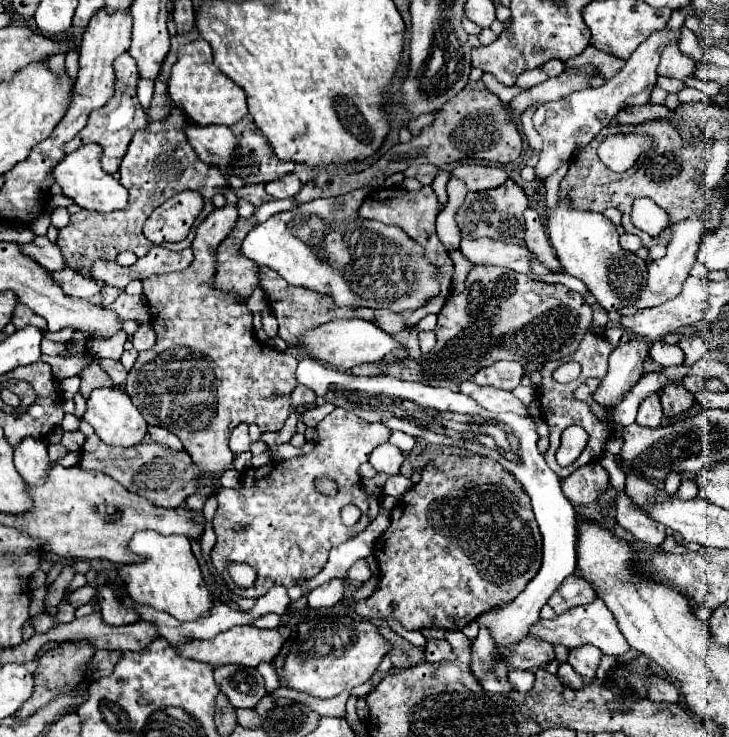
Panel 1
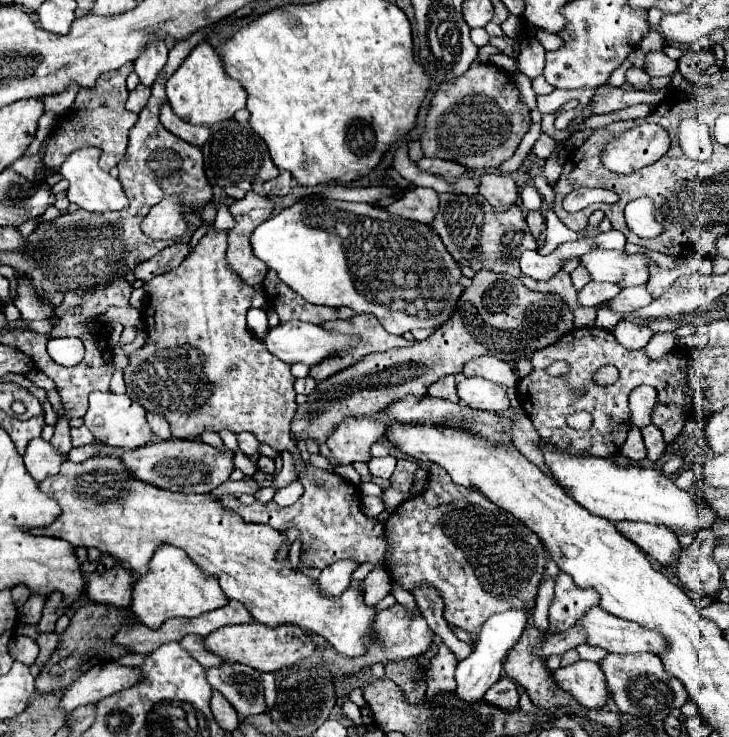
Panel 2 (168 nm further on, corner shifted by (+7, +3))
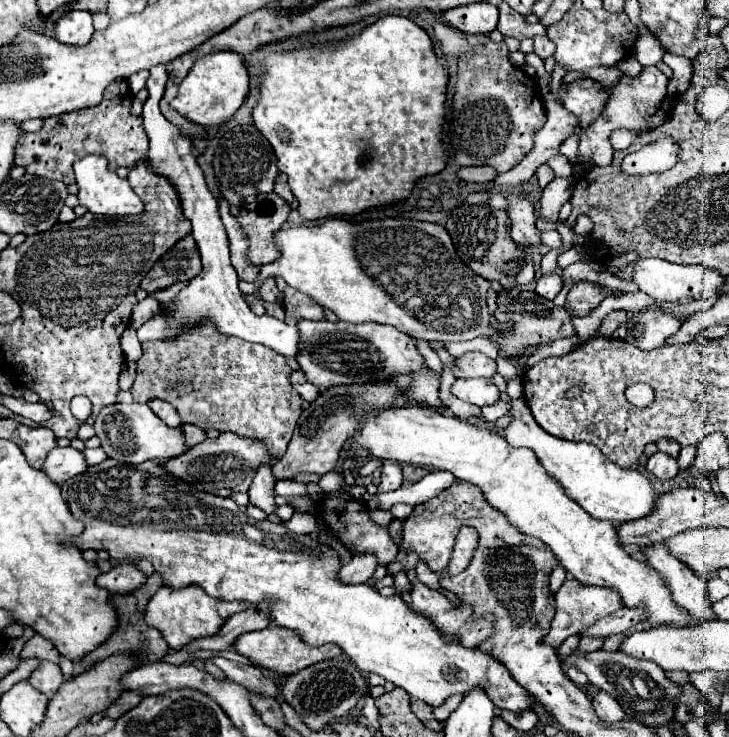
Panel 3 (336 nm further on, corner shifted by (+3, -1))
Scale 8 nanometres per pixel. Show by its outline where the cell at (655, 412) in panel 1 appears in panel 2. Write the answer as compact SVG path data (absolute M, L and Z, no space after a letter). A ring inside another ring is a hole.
M648 425L648 427L640 429L640 431L642 431L642 437L644 437L646 449L648 449L648 459L650 461L658 461L666 451L666 443L664 443L664 439L660 435L660 429Z

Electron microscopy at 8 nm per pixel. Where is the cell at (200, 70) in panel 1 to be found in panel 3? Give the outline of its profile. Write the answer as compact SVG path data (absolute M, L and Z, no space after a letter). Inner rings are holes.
M228 51L208 53L198 63L194 63L194 67L184 77L178 89L180 91L170 105L182 117L204 127L222 125L234 117L234 113L240 109L240 105L248 95L248 71L244 67L242 57L236 53L228 53Z

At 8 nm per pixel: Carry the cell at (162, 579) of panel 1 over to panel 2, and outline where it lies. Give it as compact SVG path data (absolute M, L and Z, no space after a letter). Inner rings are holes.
M160 545L150 561L148 575L142 575L134 585L132 611L150 629L158 629L166 619L172 617L198 617L206 611L224 607L230 599L224 595L216 579L210 579L184 551L172 545Z

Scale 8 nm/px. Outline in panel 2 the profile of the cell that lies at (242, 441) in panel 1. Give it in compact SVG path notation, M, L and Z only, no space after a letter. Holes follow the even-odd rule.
M240 433L238 435L238 445L240 445L240 451L252 461L256 463L260 459L260 447L258 447L258 441L254 439L254 435L250 433Z

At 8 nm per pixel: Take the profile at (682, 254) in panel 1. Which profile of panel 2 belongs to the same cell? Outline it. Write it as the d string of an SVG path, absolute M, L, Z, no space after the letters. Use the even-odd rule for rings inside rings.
M638 285L638 287L622 289L614 299L600 303L598 309L610 309L614 313L630 313L630 311L636 311L640 307L646 307L648 303L652 303L650 293L646 291L644 285Z

